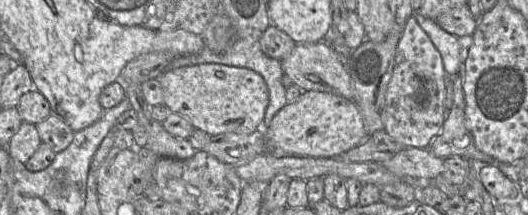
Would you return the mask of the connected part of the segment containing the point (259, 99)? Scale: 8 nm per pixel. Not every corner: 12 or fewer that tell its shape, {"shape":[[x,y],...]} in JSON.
{"shape":[[204,63],[157,79],[164,104],[211,136],[262,128],[269,90]]}

